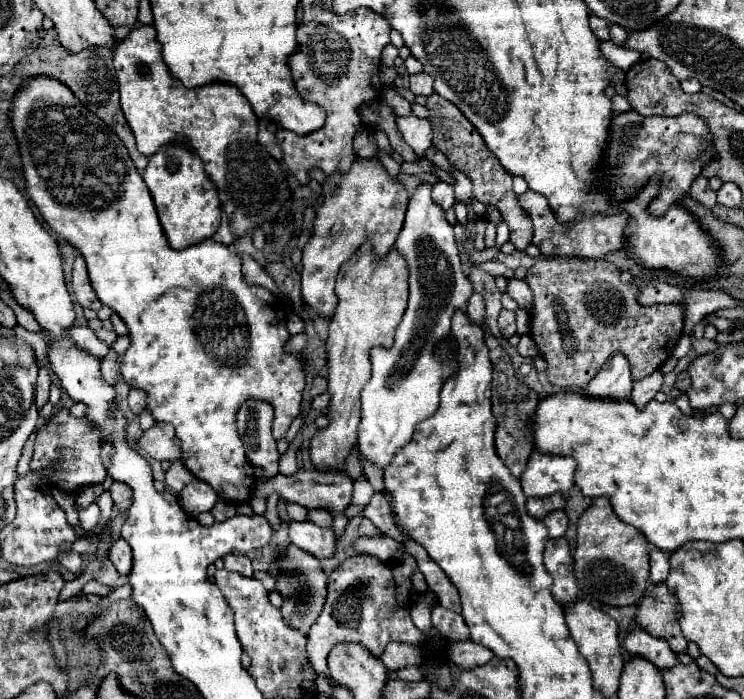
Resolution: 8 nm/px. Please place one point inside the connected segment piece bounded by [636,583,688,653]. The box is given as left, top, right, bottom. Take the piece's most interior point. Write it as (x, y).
(656, 613)

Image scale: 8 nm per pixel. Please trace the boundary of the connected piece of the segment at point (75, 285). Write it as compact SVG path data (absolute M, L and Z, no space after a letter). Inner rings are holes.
M80 255L76 257L74 269L72 269L72 291L74 291L74 297L80 303L80 307L84 307L84 309L88 307L88 309L94 309L94 311L102 309L102 303L100 303L100 299L96 297L96 293L90 285L86 265L84 265L84 259Z

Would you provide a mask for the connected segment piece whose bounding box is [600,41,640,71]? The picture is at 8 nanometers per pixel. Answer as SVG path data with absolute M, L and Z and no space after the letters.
M600 41L600 53L606 61L614 63L616 67L620 67L624 71L628 71L640 59L640 53L630 51L630 49L622 49L622 47L614 45L612 41Z

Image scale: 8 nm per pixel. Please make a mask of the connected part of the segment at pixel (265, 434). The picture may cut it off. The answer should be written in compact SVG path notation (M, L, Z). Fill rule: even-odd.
M248 399L236 413L238 435L244 441L246 457L264 469L264 477L278 473L280 453L276 451L276 441L272 437L274 409L266 401Z

